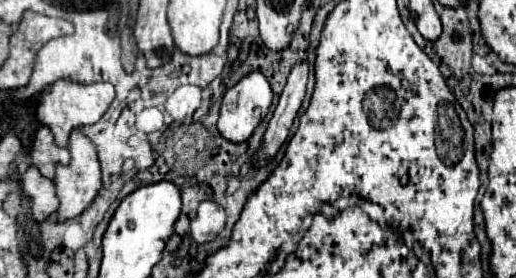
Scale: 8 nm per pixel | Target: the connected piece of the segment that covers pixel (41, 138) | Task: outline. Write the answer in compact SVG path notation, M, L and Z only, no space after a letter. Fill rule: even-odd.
M41 127L33 141L31 161L41 171L43 177L55 179L55 167L59 163L69 163L69 149L57 147L53 143L53 133L47 127Z

